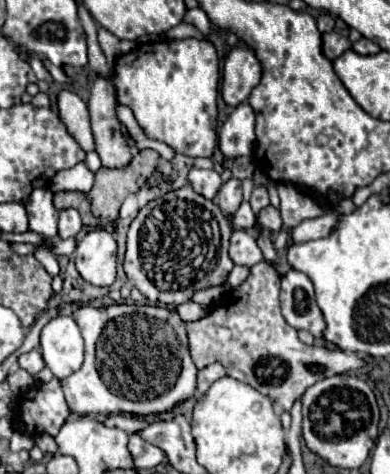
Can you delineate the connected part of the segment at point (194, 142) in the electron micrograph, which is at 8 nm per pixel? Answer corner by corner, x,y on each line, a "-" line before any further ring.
183,39
183,41
153,41
153,43
145,43
135,47
131,53
121,55
119,59
121,65
127,65
127,73
123,77
123,73
117,73
115,77
115,89
117,89
117,103
121,105
129,105
135,119
139,121
141,129
145,131
147,137
157,139
167,143
175,153
183,153
187,157
213,157
215,149
217,149
217,87
219,87
219,59
215,53
215,47
209,41
197,41
197,39

